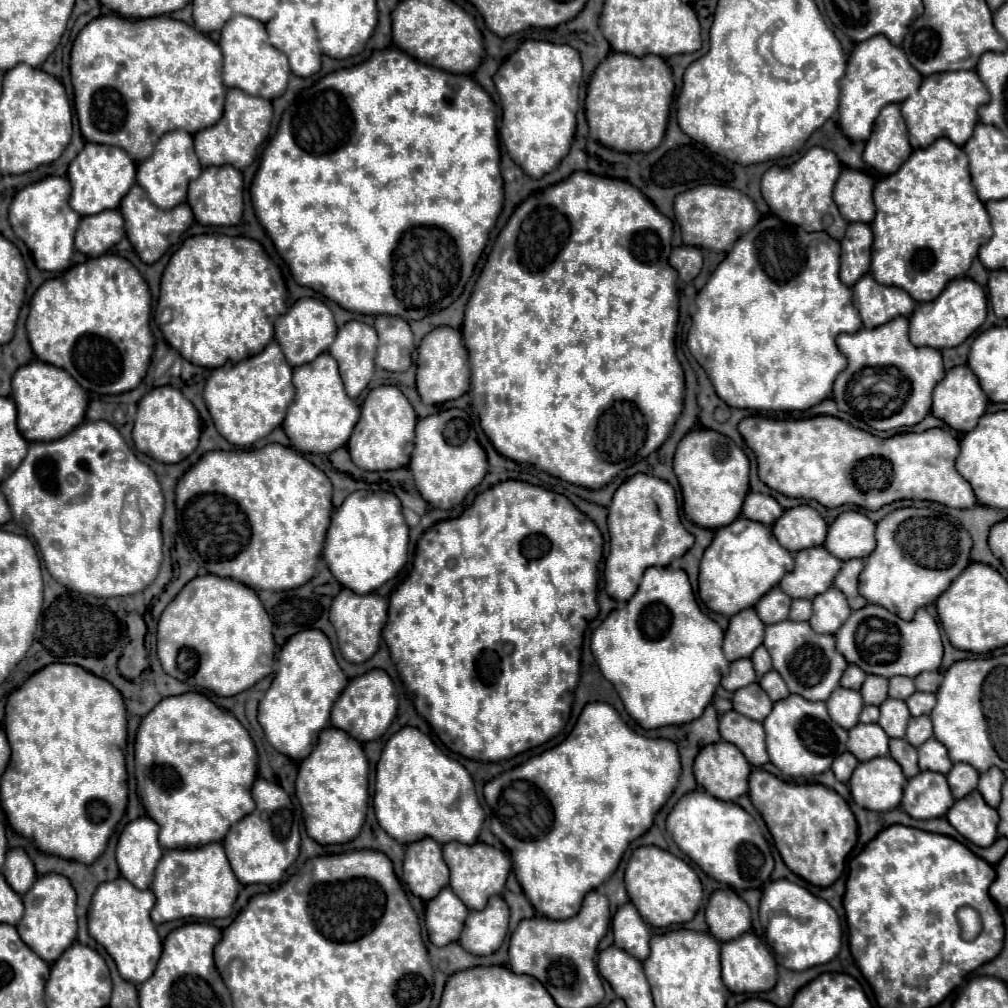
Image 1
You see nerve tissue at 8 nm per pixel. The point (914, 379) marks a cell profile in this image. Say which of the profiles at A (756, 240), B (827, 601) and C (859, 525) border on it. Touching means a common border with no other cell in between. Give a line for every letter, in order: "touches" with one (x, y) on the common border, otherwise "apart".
A: touches (842, 355)
B: apart
C: apart

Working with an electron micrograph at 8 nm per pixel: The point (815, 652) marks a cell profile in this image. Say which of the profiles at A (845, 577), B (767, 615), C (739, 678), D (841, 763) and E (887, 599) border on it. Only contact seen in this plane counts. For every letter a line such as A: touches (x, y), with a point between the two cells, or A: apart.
A: apart
B: touches (776, 622)
C: apart
D: apart
E: apart

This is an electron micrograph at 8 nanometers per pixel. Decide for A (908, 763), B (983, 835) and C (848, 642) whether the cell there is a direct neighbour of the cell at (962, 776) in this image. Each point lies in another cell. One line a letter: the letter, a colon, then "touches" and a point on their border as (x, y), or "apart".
A: apart
B: touches (966, 794)
C: apart

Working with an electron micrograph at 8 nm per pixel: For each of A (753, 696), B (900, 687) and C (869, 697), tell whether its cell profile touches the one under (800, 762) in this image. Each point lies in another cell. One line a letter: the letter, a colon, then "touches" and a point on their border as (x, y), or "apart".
A: touches (768, 714)
B: apart
C: apart

